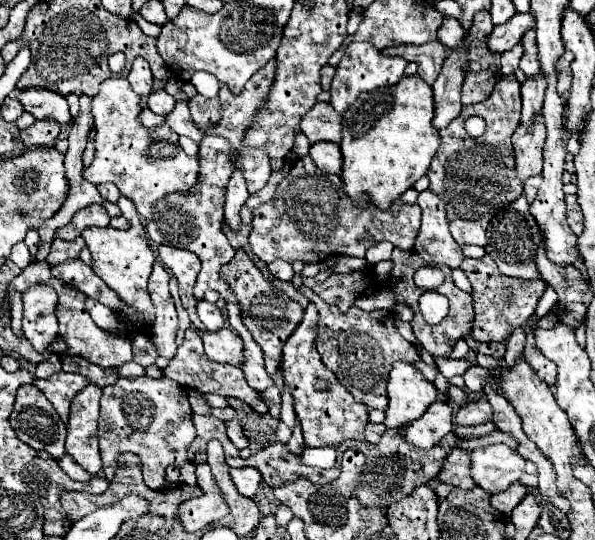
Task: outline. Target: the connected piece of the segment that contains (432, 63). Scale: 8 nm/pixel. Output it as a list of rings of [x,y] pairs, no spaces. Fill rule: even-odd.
[[[439,40],[431,42],[431,44],[421,44],[421,46],[399,46],[399,48],[389,48],[383,50],[383,54],[389,56],[401,56],[407,62],[417,62],[419,64],[419,76],[433,86],[433,82],[437,80],[441,66],[443,66],[443,44]]]

